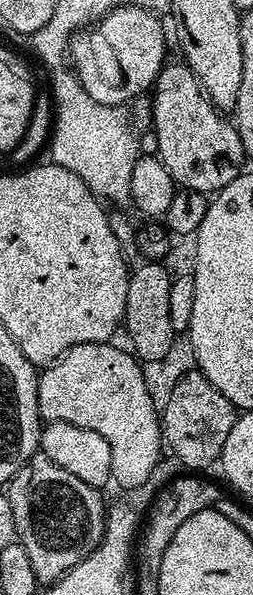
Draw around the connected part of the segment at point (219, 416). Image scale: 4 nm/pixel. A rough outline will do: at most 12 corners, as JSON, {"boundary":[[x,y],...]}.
{"boundary":[[187,373],[161,409],[163,440],[187,471],[218,462],[237,410]]}

